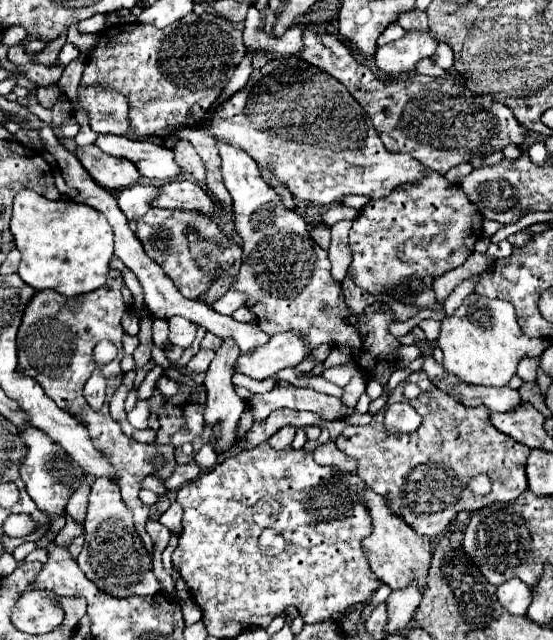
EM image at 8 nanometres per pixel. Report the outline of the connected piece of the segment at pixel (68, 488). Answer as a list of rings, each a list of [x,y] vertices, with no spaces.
[[[23,426],[19,428],[19,438],[25,444],[25,456],[21,460],[19,466],[19,474],[21,480],[27,486],[29,496],[33,498],[33,502],[37,504],[39,510],[47,512],[47,514],[65,514],[65,504],[67,498],[71,496],[71,492],[79,486],[79,478],[81,478],[81,470],[79,466],[75,466],[75,462],[59,448],[55,446],[39,428],[35,426]]]

